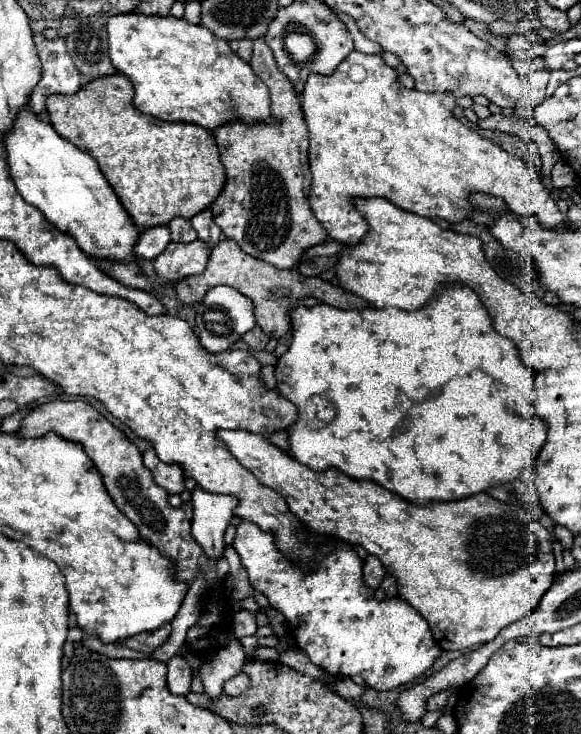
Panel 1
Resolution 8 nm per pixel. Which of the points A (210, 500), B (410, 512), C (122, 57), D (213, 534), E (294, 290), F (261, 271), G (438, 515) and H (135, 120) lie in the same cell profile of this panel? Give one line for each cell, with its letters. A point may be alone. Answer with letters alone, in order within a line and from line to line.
A D
B G
C
E F
H

